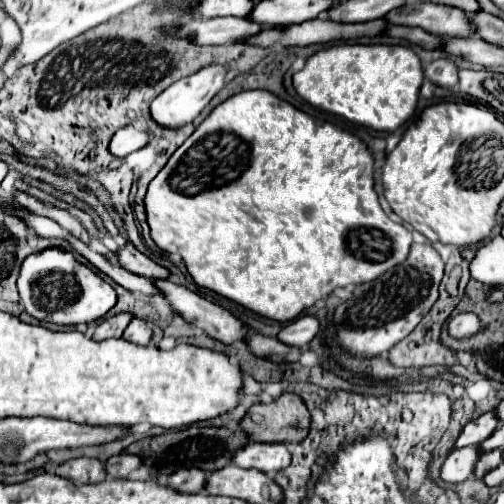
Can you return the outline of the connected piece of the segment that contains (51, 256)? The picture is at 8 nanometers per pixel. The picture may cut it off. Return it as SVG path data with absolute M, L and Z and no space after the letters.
M48 248L24 260L18 276L18 292L20 304L32 318L56 326L96 322L116 304L114 288L88 266L80 264L72 252L60 248Z

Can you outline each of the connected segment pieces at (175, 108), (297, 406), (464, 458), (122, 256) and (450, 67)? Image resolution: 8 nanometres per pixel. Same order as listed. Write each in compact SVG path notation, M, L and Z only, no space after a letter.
M206 66L202 70L198 70L196 74L192 76L186 76L186 78L180 78L178 82L174 82L172 86L168 86L160 96L156 96L150 104L150 114L152 114L152 120L162 126L162 128L170 128L170 130L176 130L176 128L182 128L184 124L192 122L202 110L204 106L224 88L224 76L226 76L226 68L224 66Z
M282 394L272 404L256 404L240 426L256 442L302 442L310 430L310 412L300 396Z
M468 446L468 448L458 448L458 450L452 450L442 468L440 468L440 478L448 484L458 484L458 482L464 482L472 476L472 470L474 470L474 464L476 460L480 458L480 450L478 446Z
M126 242L124 246L118 246L114 250L114 256L118 258L120 266L144 276L144 278L168 278L168 270L164 270L162 266L158 266L156 262L152 262L150 258L146 258L144 254L140 254L132 242Z
M448 58L434 60L432 64L426 66L424 74L428 80L432 80L434 84L438 84L442 88L452 88L458 84L458 66Z

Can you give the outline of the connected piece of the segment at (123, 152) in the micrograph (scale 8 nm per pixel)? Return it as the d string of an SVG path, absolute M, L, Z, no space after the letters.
M126 126L126 128L120 128L112 140L110 140L110 154L112 156L118 156L118 158L124 158L128 156L130 152L142 148L148 144L148 134L140 132L140 130L134 130L132 126Z

